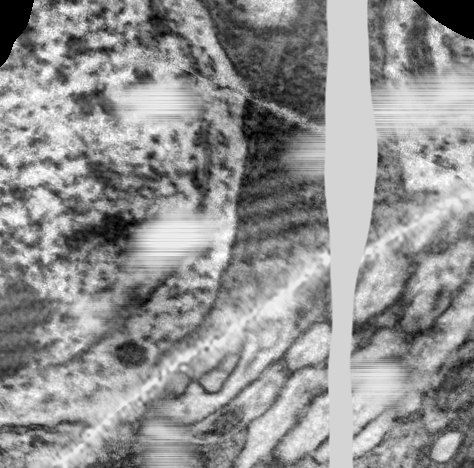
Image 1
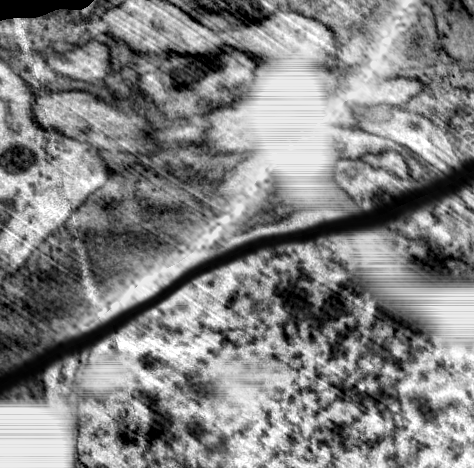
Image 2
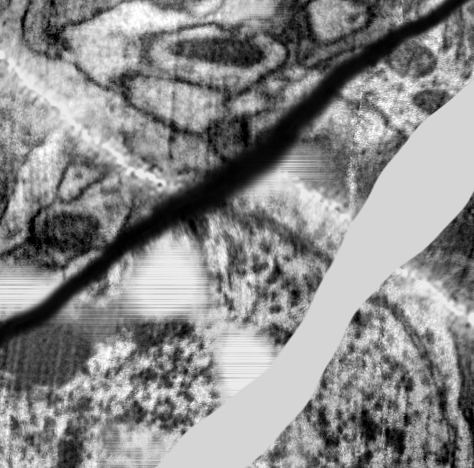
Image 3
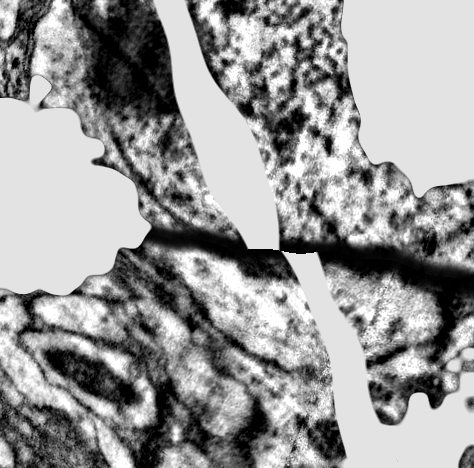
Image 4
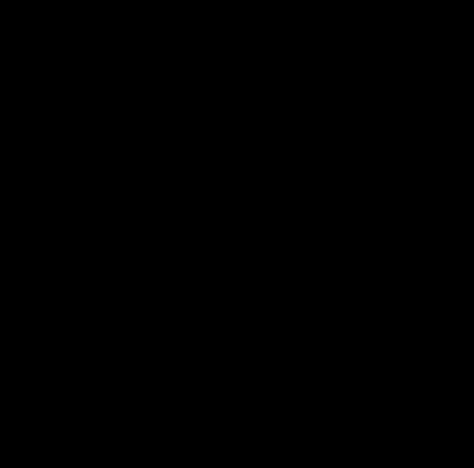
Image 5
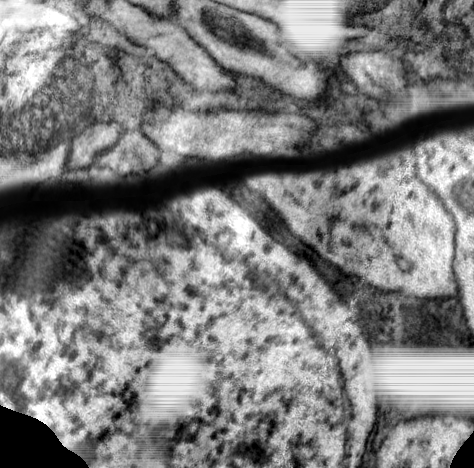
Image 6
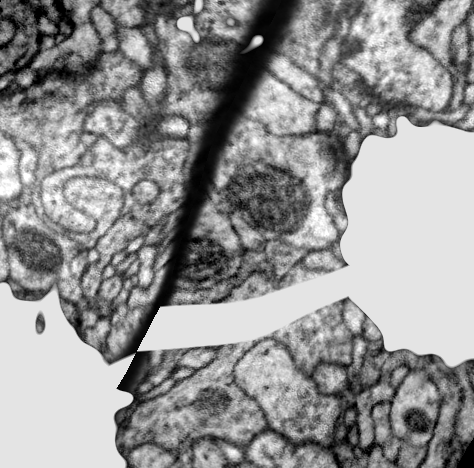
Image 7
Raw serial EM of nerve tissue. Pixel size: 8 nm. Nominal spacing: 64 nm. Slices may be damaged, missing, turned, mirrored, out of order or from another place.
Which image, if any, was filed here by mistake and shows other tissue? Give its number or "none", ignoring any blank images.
7

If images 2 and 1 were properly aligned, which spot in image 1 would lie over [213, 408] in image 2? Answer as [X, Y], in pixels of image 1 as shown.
[64, 97]

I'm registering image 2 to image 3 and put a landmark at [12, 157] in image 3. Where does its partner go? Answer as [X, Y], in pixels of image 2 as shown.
[444, 125]

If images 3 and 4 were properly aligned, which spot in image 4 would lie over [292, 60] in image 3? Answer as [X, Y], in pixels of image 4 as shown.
[179, 419]

